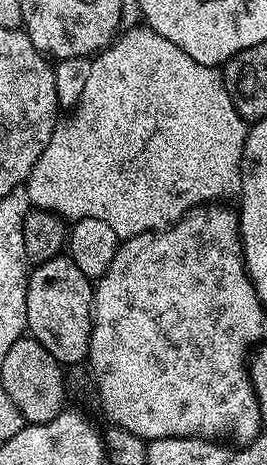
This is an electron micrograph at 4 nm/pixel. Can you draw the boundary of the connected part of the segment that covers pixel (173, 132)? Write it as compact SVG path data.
M147 25L133 27L130 31L122 30L117 38L91 59L91 73L87 76L87 85L83 88L83 97L79 97L77 106L72 112L73 119L62 118L51 133L51 141L47 141L47 149L35 161L23 190L29 196L29 202L38 211L54 211L66 221L78 219L94 219L103 221L115 229L118 240L124 241L142 235L144 231L160 231L162 227L177 223L186 213L214 201L225 201L228 195L236 196L241 189L241 162L243 161L243 145L249 132L244 117L237 112L231 101L231 93L227 93L222 72L215 67L199 65L179 45L167 41L159 33L155 33Z

